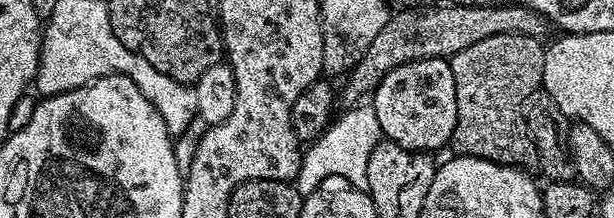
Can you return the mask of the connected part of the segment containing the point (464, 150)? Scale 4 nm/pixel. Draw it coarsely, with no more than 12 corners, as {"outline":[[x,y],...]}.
{"outline":[[491,34],[448,57],[462,156],[533,170],[525,103],[546,45]]}

